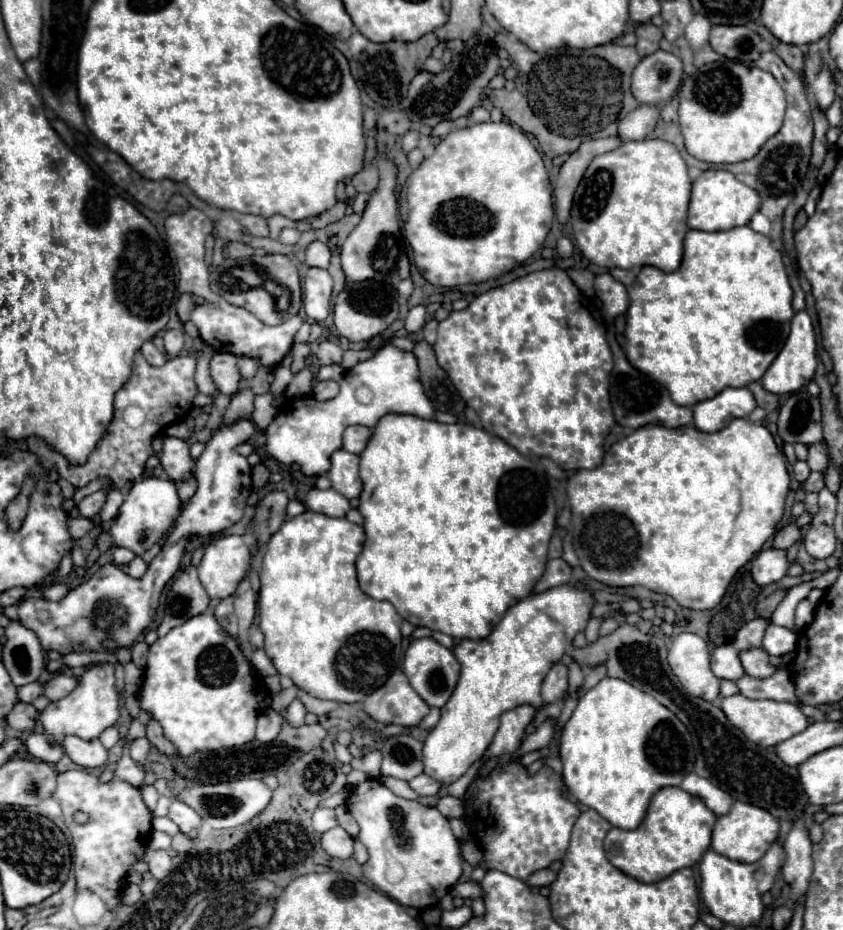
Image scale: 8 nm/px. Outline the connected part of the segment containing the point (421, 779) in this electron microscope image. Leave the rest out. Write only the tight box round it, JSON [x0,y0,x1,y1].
[408,774,442,796]

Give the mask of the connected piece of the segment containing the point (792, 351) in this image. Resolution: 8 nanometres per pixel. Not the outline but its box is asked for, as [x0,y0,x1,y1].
[762,310,816,394]

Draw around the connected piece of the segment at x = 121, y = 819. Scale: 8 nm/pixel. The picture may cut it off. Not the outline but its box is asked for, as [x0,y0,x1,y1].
[52,770,152,910]

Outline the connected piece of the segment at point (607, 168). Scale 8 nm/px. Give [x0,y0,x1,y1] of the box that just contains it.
[572,140,692,272]

